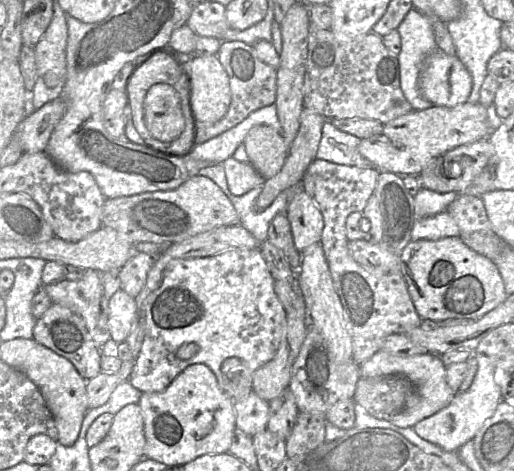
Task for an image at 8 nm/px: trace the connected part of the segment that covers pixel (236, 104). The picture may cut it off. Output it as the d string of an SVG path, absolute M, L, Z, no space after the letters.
M222 41L217 56L229 78L231 103L226 115L219 121L200 123L197 135L199 144L217 137L242 123L251 113L276 102L277 68L263 62L253 45L242 41Z

